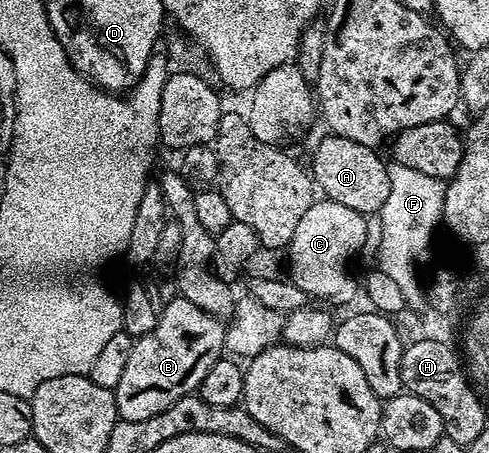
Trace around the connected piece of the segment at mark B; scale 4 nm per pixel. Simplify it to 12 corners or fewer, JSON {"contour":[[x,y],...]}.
{"contour":[[175,295],[112,390],[144,422],[197,393],[227,325]]}

